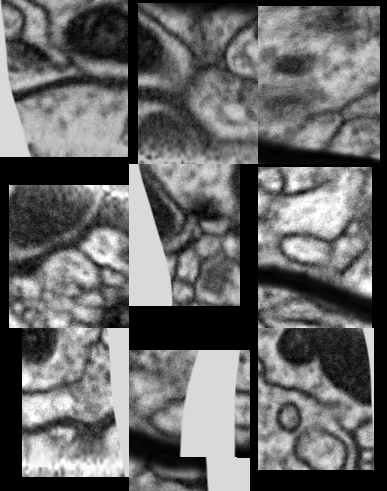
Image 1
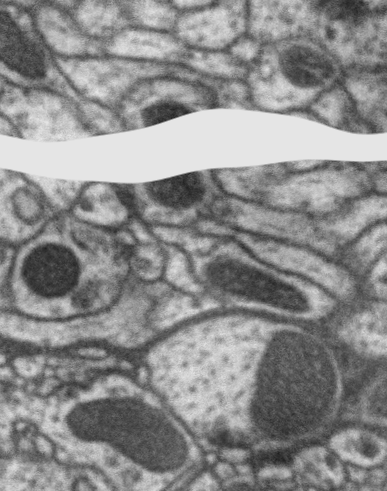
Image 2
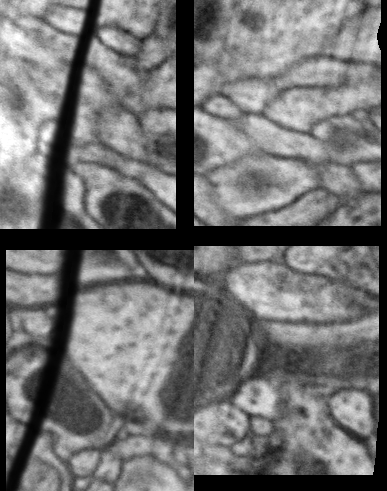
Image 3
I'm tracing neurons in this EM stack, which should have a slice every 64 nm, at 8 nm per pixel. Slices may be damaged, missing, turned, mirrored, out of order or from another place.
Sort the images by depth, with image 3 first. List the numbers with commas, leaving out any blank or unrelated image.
3, 1, 2

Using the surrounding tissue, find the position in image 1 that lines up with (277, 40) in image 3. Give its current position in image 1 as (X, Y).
(333, 74)

